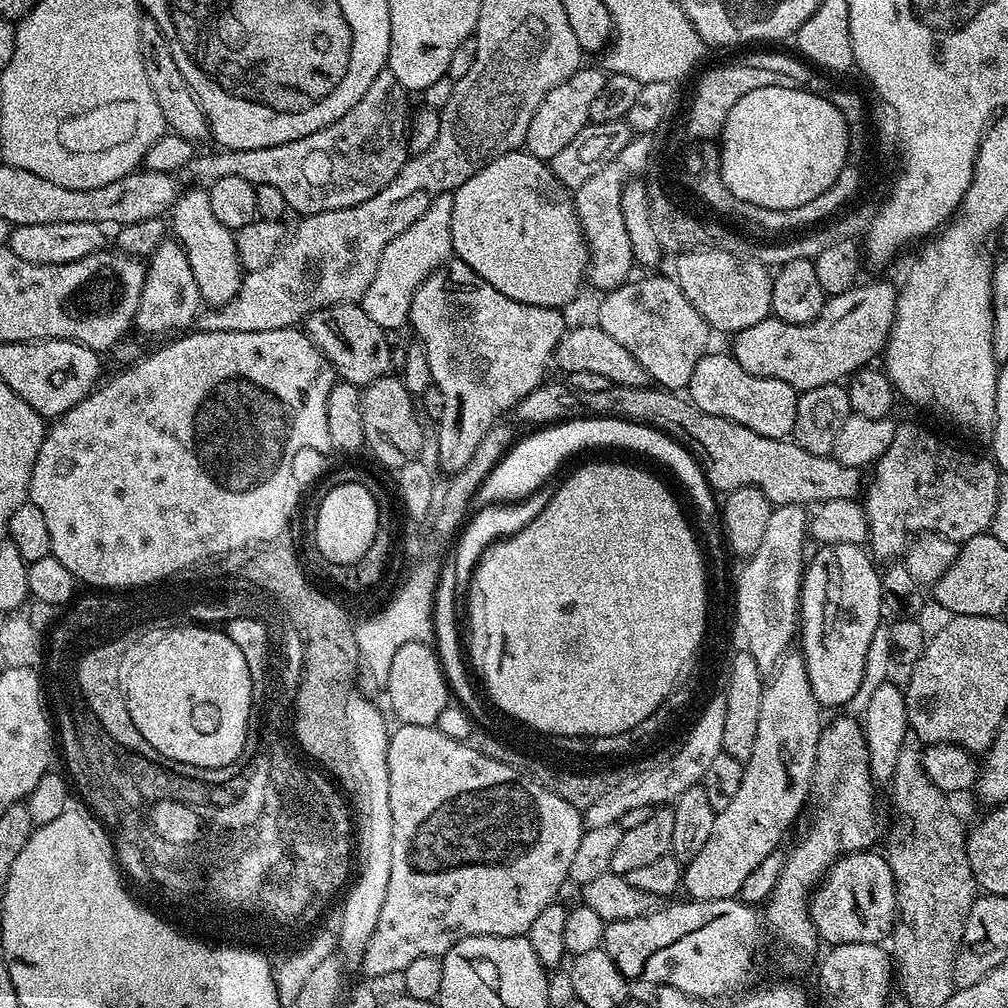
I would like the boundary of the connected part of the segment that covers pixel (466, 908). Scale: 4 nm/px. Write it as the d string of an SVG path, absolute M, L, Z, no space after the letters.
M400 724L388 738L388 770L390 798L390 822L393 826L394 842L390 846L390 886L386 886L386 902L382 902L382 914L378 914L378 926L374 926L374 934L370 942L366 942L362 969L365 977L371 978L382 974L403 973L414 958L423 956L443 957L452 949L456 941L463 936L523 936L530 930L530 922L546 910L546 906L557 899L560 887L568 880L570 862L578 850L578 842L586 829L581 809L569 802L564 802L558 794L550 794L542 786L528 780L521 769L512 765L486 758L471 743L455 740L442 734L435 726L410 726Z

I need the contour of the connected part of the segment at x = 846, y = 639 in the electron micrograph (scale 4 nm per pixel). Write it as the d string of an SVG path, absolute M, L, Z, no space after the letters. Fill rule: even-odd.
M830 544L819 549L820 553L816 557L807 561L804 578L800 582L800 619L798 621L798 648L804 658L806 666L806 674L810 678L810 690L814 694L814 698L819 702L821 709L828 708L843 709L851 702L852 697L858 691L858 686L862 684L863 670L866 663L866 650L869 649L870 640L874 637L874 632L882 623L882 609L884 608L884 591L881 588L881 573L876 570L873 557L859 544Z

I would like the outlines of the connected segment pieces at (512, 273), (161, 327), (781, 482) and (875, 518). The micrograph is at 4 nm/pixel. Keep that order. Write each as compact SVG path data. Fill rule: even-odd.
M527 150L504 152L486 166L482 166L482 170L478 170L470 178L466 178L466 182L462 182L462 186L451 193L451 198L450 234L452 235L452 250L455 259L466 262L466 266L470 266L470 270L474 270L474 274L478 274L478 278L486 278L486 282L490 282L490 286L494 286L494 290L502 290L502 294L506 294L506 298L530 306L563 309L564 304L570 303L579 294L580 283L582 285L585 283L588 270L588 244L584 240L584 229L580 227L580 219L576 216L573 193L565 188L562 182L558 182L558 178L545 161L534 158Z
M165 238L154 249L152 255L147 257L142 298L138 302L135 327L141 328L148 336L156 336L159 332L180 334L193 325L201 308L198 282L194 282L194 270L190 270L186 250L179 240ZM191 322L192 325L190 325Z
M648 386L648 418L649 425L666 433L694 455L702 465L710 487L724 494L735 489L758 487L775 507L792 504L815 506L822 501L834 501L837 498L857 499L866 482L863 469L847 467L832 456L810 454L788 438L778 440L760 436L744 425L702 412L687 397L669 389Z
M897 423L894 442L871 469L862 496L871 555L877 561L891 561L907 549L910 538L925 532L957 542L985 535L996 513L1002 476L984 456L955 448L920 424Z

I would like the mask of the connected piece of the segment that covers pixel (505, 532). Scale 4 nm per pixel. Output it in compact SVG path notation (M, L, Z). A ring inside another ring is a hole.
M548 482L543 487L537 489L532 495L525 497L523 500L515 503L490 504L479 509L480 513L476 517L467 521L466 527L459 533L460 545L454 551L454 557L457 562L457 577L455 579L454 591L454 618L457 620L457 630L460 634L468 631L468 591L472 581L472 572L479 564L484 551L488 549L497 540L510 538L518 530L526 530L546 506L550 506L550 500L555 499L558 494L560 484Z

